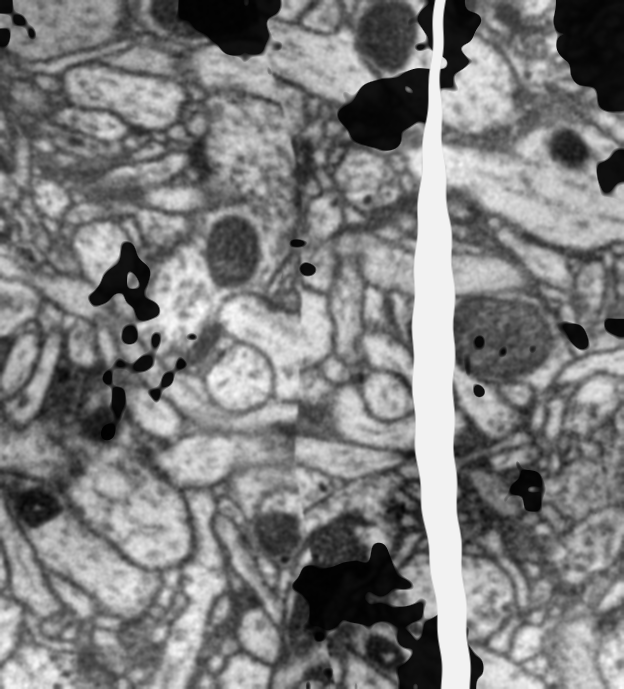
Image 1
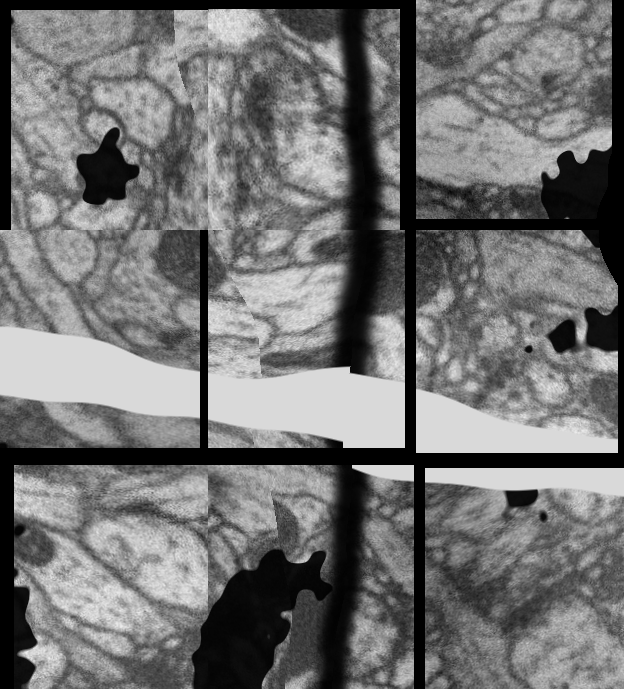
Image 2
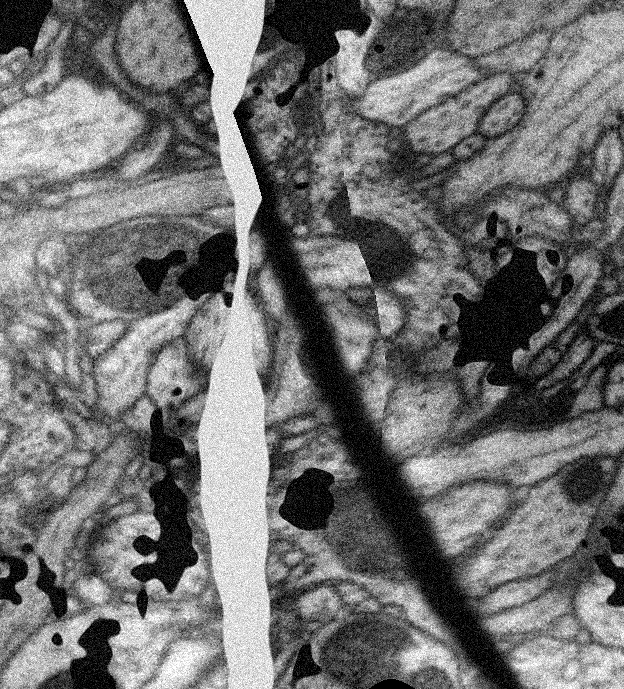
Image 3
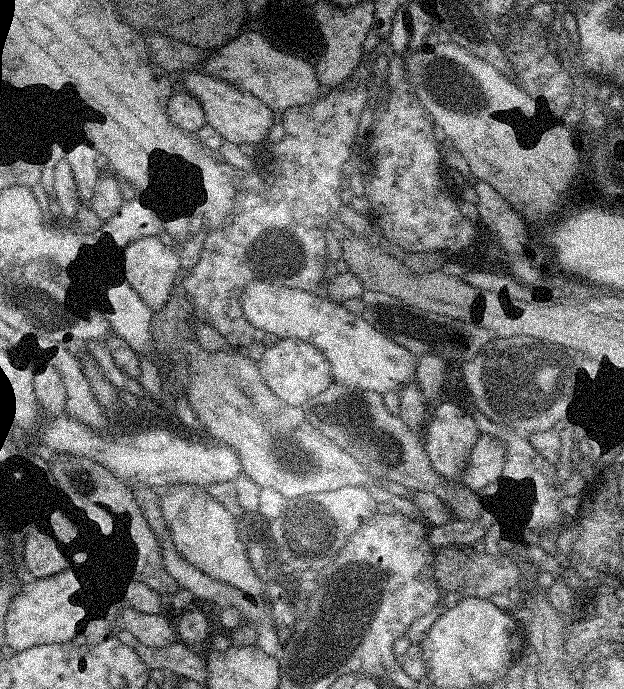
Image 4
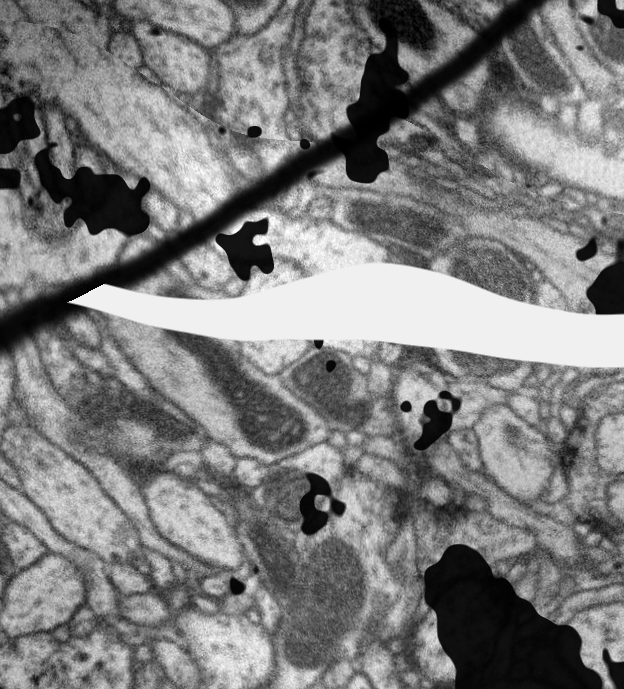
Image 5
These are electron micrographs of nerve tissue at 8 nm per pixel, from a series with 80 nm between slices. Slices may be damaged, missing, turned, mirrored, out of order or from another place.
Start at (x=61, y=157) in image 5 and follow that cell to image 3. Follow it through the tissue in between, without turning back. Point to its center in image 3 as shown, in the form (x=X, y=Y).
(x=607, y=155)

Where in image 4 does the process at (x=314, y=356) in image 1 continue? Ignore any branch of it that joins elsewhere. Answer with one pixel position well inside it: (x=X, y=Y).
(x=361, y=358)

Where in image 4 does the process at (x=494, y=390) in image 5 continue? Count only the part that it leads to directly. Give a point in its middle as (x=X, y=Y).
(x=486, y=464)

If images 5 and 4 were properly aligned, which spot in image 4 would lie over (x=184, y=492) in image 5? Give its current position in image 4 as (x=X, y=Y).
(x=209, y=517)

